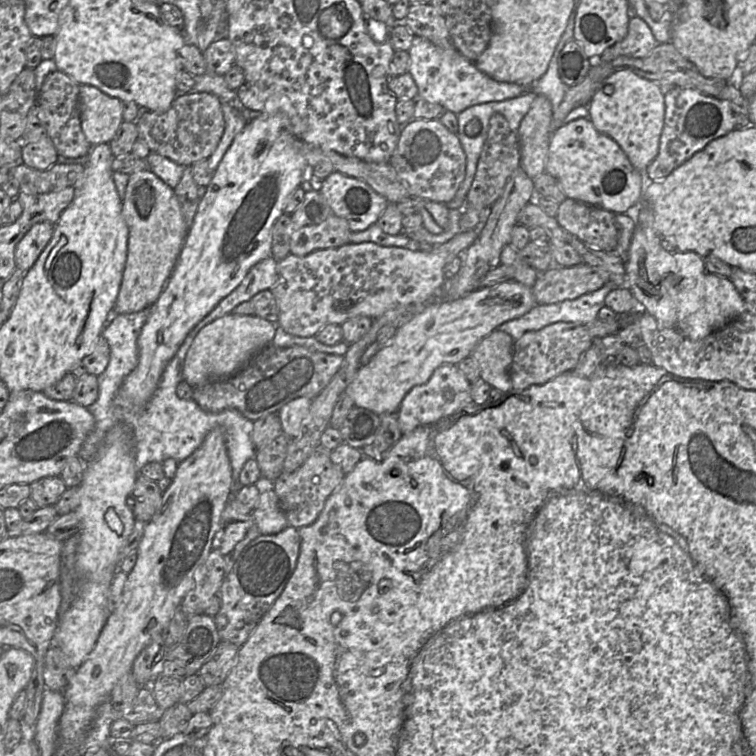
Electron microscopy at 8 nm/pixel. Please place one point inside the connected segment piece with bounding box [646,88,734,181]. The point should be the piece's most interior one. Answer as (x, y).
(692, 119)

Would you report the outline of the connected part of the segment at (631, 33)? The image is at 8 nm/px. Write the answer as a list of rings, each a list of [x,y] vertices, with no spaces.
[[[633,16],[629,20],[627,35],[621,41],[607,48],[599,58],[605,62],[618,56],[643,58],[649,55],[657,44],[658,41],[649,25],[639,16]]]

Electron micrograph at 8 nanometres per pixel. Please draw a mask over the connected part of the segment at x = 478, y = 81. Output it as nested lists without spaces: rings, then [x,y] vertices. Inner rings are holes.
[[[420,36],[414,37],[408,53],[408,73],[417,85],[418,98],[438,103],[445,110],[455,114],[477,104],[503,101],[518,97],[525,92],[531,92],[531,89],[525,89],[518,84],[499,82],[490,78],[455,48],[442,48]]]

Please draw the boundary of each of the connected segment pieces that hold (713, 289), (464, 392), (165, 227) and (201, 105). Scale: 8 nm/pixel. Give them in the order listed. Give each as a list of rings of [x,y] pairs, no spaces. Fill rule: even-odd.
[[[643,207],[639,211],[625,265],[625,287],[630,289],[638,306],[653,316],[661,326],[674,328],[693,341],[707,337],[742,314],[745,311],[744,300],[730,279],[708,272],[704,259],[695,252],[667,252],[661,246],[661,236],[654,230],[653,222],[651,210]]]
[[[442,365],[429,381],[413,387],[402,400],[397,411],[402,434],[408,434],[420,426],[430,425],[453,415],[466,407],[475,405],[471,395],[471,383],[457,365]]]
[[[150,170],[129,175],[123,216],[129,229],[128,250],[113,314],[140,312],[156,303],[174,269],[189,230],[174,189]]]
[[[206,92],[177,96],[164,113],[141,112],[136,125],[138,139],[144,141],[150,152],[185,167],[207,159],[216,149],[225,127],[220,100]]]

